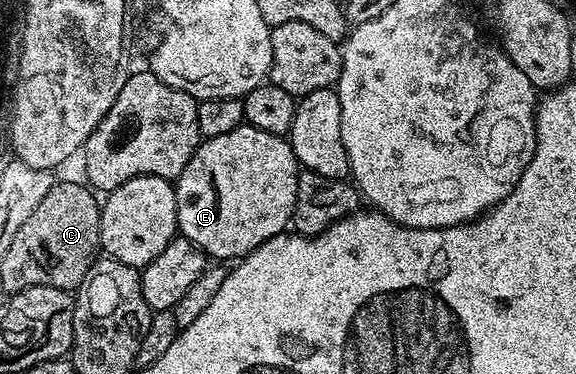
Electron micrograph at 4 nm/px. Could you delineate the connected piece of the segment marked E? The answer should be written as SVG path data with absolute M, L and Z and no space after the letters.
M242 123L236 130L228 130L228 134L220 134L220 138L203 139L174 184L178 232L207 257L214 259L215 256L218 259L215 261L234 262L247 256L268 242L268 238L283 235L291 227L299 171L300 165L290 148L289 139L273 136L248 123Z

